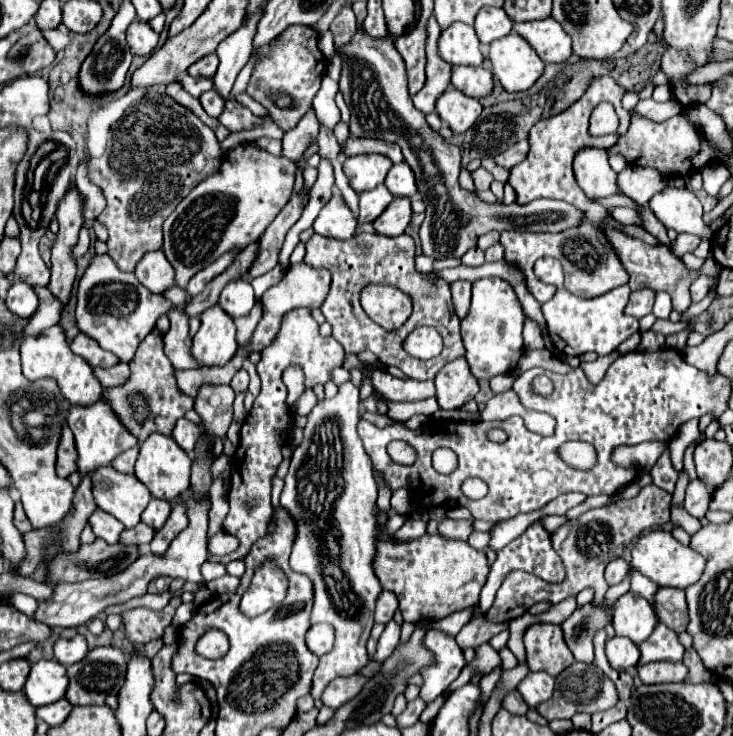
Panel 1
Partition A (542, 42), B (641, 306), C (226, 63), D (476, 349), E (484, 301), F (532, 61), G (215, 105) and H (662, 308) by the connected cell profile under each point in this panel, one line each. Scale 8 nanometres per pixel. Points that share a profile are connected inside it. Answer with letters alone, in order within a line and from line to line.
A
B
C
D E
F
G
H

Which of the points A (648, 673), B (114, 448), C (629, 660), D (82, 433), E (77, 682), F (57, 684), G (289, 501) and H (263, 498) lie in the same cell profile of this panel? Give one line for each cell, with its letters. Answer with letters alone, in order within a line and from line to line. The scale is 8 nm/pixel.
A
B D
C
E
F
G
H

